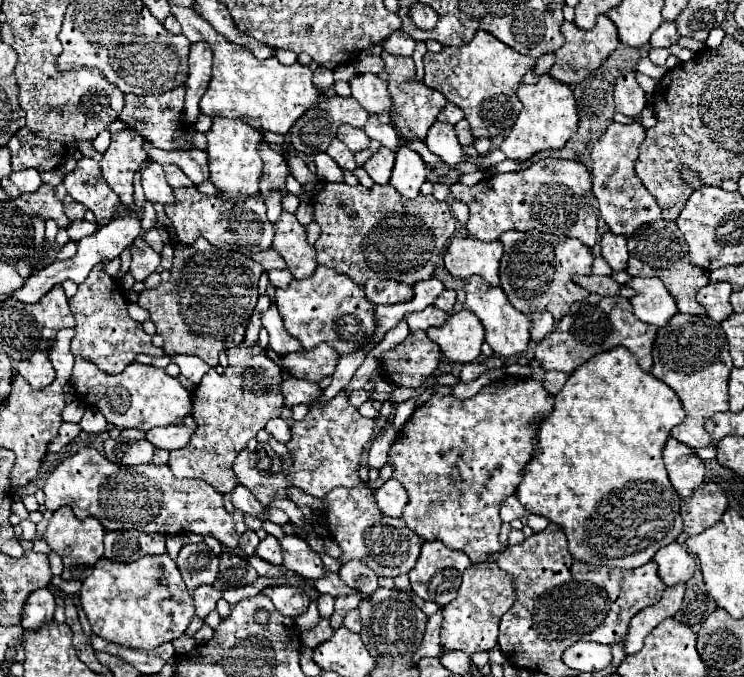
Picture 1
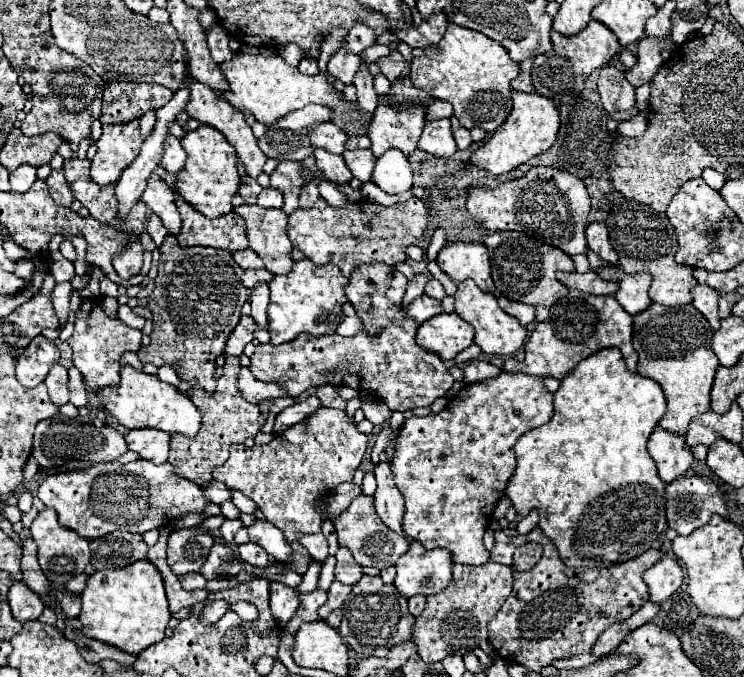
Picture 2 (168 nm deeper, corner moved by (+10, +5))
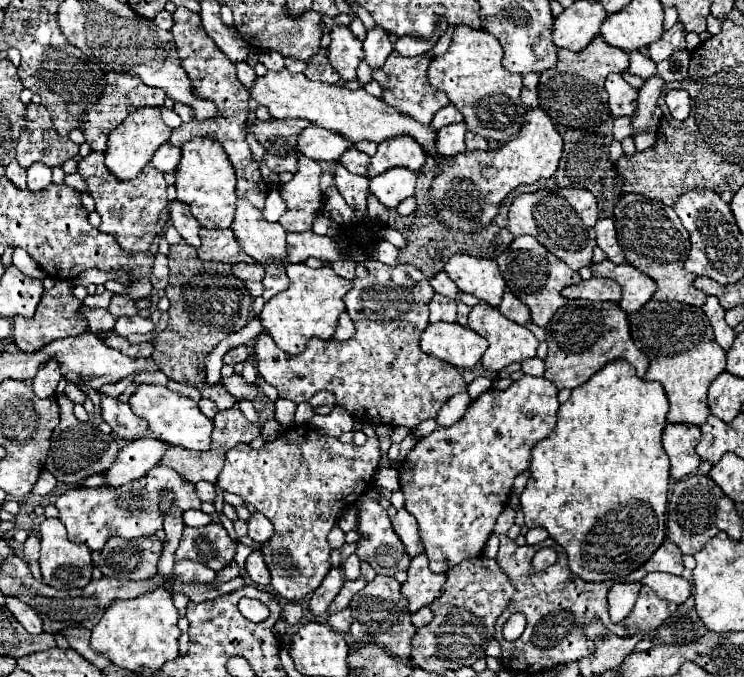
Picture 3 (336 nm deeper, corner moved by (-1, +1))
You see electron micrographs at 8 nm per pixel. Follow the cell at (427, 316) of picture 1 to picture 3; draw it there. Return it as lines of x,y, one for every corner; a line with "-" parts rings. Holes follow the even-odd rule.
433,295
433,299
429,301
429,321
437,323
437,321
447,321
453,323
457,317
457,303
455,299
443,297
443,295

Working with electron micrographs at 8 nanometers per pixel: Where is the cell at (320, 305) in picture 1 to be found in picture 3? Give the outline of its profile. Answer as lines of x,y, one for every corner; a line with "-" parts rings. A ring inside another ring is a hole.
289,263
285,267
289,277
289,287
265,303
261,311
261,323
273,337
277,347
289,355
297,355
305,349
307,341
313,337
331,339
337,329
337,319
345,311
343,297
353,287
353,281
339,277
331,267
311,269
305,263

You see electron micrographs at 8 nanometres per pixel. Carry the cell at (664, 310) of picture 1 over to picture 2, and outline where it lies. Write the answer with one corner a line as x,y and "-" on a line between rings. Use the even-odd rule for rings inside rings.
618,265
600,267
600,269
596,269
596,273
606,281
616,281
618,283
620,289
616,291
616,299
624,307
626,313
636,315
652,303
650,297
648,297
648,287
652,283
650,273
628,275
628,273
622,273
622,269

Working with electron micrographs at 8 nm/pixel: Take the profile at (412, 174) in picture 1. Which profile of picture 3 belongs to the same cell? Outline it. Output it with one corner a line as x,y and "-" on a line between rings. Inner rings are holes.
393,167
387,169
381,175
371,177
371,193
377,195
377,199
393,209
397,207
403,199
411,197
415,193
415,183
417,183
417,173
405,167

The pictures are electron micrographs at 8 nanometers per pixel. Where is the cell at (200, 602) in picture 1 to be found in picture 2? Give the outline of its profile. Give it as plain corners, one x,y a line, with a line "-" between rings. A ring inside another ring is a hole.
186,573
184,577
180,577
180,583
186,591
194,591
194,589
204,589
206,587
206,579
200,573

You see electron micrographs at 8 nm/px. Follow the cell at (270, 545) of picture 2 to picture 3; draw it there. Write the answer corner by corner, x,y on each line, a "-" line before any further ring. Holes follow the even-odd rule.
253,513
251,519
247,521
247,525
249,525
249,537
251,537
257,545
267,543
267,541
275,535
273,523
271,523
263,513

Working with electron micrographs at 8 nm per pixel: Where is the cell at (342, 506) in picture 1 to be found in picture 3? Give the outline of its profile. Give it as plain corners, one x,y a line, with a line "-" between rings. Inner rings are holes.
361,495
355,505
359,509
359,525
357,525
359,541
357,541
355,555
361,561
367,561
377,571
377,575
391,575
393,577
397,571
407,571
411,557
407,555
405,545
401,543
401,539
393,531
391,519
389,519
387,511
381,507
381,503
377,499
371,499
367,495

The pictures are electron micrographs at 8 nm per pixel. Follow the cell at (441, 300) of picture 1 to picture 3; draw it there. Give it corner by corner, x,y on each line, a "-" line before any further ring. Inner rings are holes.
439,271
435,277
429,279
429,283
431,283
431,287
435,289
435,293
441,293
441,295
445,295
445,297
449,297
449,299
457,299
459,289
457,289
457,285
449,279
449,275
447,275
445,271

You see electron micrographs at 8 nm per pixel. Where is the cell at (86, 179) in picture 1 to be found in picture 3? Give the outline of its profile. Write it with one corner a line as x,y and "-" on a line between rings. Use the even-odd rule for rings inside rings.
91,151
79,161
77,173
83,177
95,199
95,211
101,215
99,229
103,229
103,233
111,233
125,253
147,253
157,235
159,217
167,207
167,183
163,173
159,173
153,165
147,165
139,177
119,181
111,177
109,169
103,165
103,153
97,151

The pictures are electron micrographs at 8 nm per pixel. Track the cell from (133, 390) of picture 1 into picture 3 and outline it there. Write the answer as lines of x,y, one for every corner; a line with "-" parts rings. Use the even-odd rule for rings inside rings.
139,385
137,391
131,395
131,407
137,417
147,419
149,433
155,439
167,441
169,445
193,449
193,451
207,451
209,449
213,421
201,413
201,409
197,407
197,403
193,399
173,393
163,385

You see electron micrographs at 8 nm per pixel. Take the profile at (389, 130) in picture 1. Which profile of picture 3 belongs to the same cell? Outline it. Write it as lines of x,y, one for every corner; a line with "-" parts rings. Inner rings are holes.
379,27
367,31
367,39
363,41
363,51
365,51
365,61
371,69
371,73
375,73
377,69
383,67
385,59
393,51
393,43
389,41
389,33
383,33
383,29
379,29

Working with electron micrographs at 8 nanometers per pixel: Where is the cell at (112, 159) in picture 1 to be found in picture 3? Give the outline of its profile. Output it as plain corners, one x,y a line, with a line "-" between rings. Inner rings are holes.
143,107
139,111
133,111
121,125
117,125
109,133
109,141
107,141
107,149
105,149
107,169
119,181
135,179
141,173
141,169
151,161
151,157
155,155
155,149
159,149
159,145
169,141
169,135
171,135
171,129
163,123
159,107

